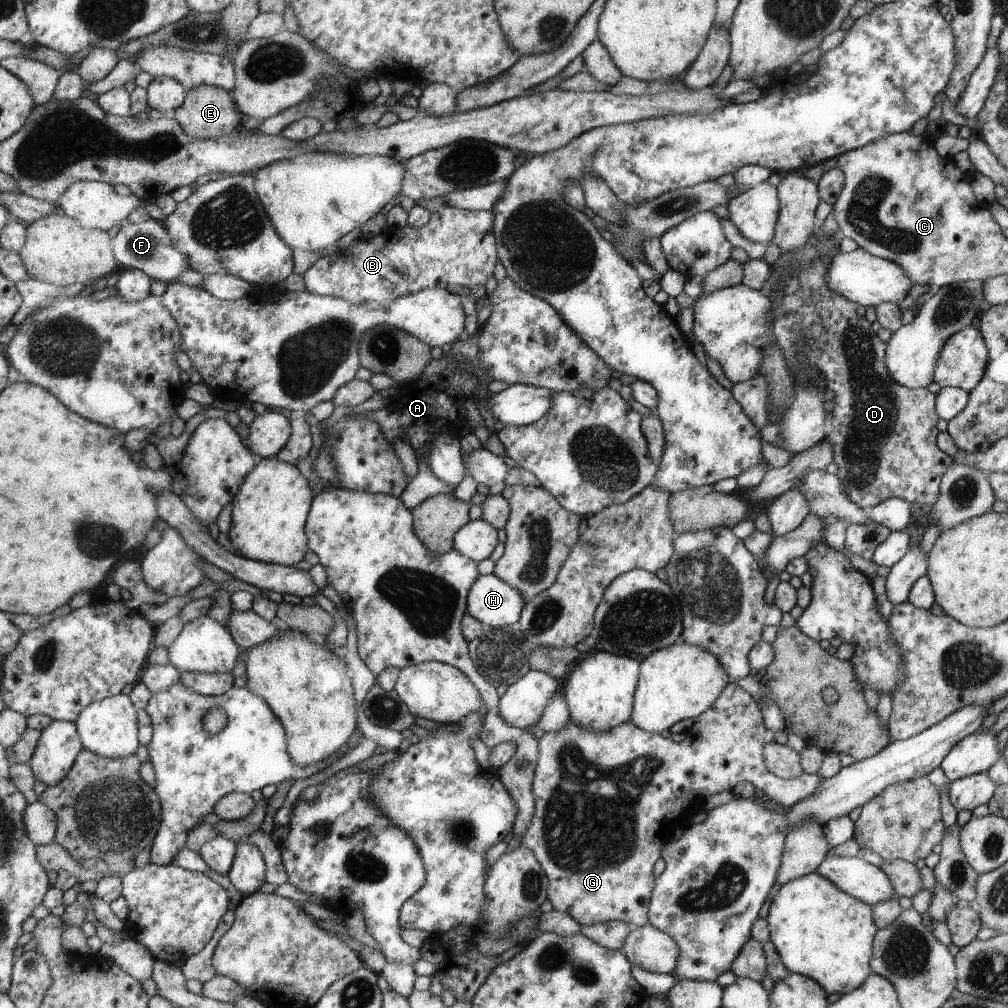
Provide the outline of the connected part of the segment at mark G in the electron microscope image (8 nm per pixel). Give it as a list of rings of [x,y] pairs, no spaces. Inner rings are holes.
[[[733,683],[726,684],[712,706],[697,715],[695,720],[689,728],[690,736],[687,736],[681,742],[671,741],[659,733],[641,730],[630,720],[617,727],[610,728],[604,733],[596,733],[570,719],[565,729],[554,733],[548,732],[542,736],[540,739],[540,757],[538,758],[533,785],[534,795],[536,796],[536,811],[527,829],[527,834],[522,838],[522,844],[536,852],[536,857],[547,873],[550,881],[548,900],[552,903],[554,909],[571,914],[582,926],[608,921],[625,922],[632,928],[643,926],[643,924],[648,923],[648,904],[651,902],[649,894],[652,894],[653,884],[656,884],[656,879],[653,878],[653,872],[651,872],[653,862],[659,858],[661,847],[671,840],[671,834],[673,834],[675,826],[679,826],[681,816],[691,816],[693,813],[702,810],[705,798],[723,790],[731,792],[739,782],[750,783],[753,787],[763,791],[773,803],[780,804],[781,807],[792,807],[805,796],[812,795],[821,786],[820,777],[815,774],[802,773],[795,779],[781,779],[768,772],[767,766],[764,765],[764,742],[768,737],[768,732],[763,726],[763,718],[758,705],[739,686],[735,686]]]

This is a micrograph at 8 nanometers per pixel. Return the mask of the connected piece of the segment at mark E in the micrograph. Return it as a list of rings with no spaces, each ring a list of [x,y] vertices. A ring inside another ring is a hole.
[[[201,85],[191,89],[185,103],[173,115],[184,132],[193,140],[217,140],[235,132],[241,122],[241,113],[235,109],[236,101],[231,91],[212,85]]]

